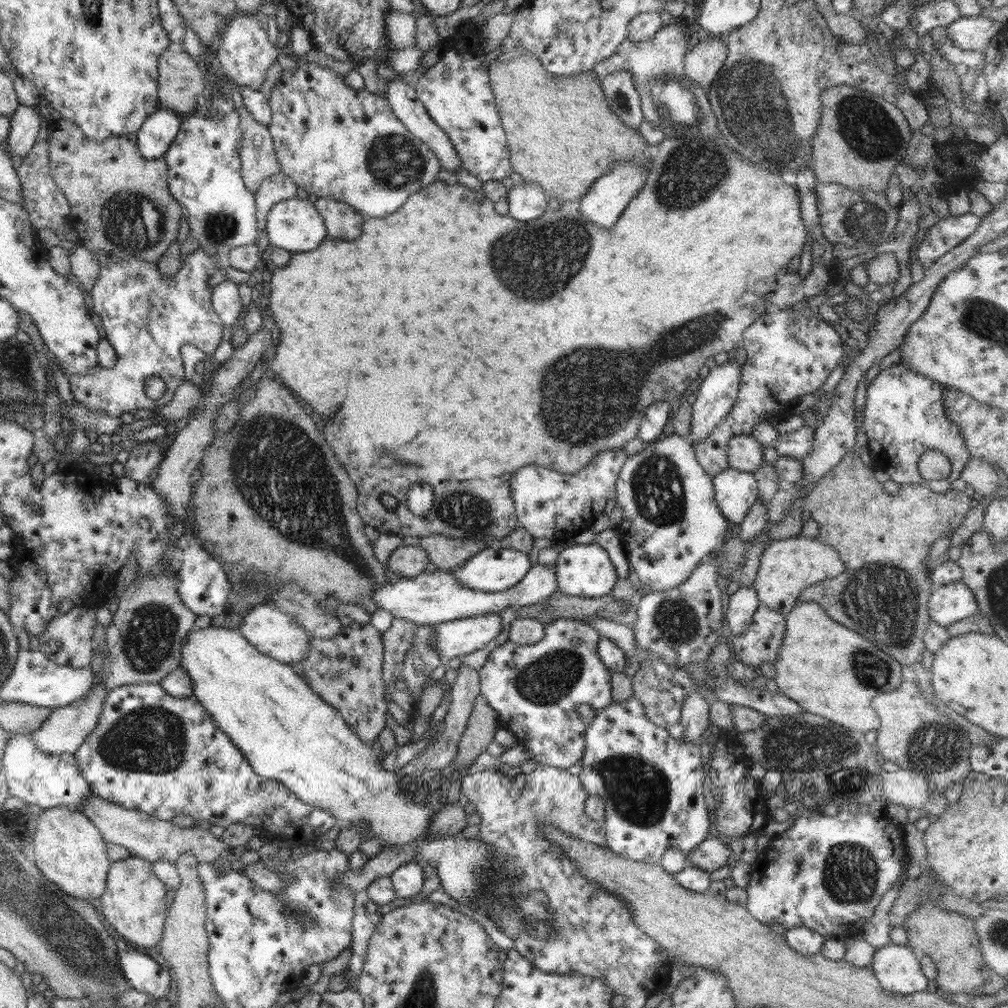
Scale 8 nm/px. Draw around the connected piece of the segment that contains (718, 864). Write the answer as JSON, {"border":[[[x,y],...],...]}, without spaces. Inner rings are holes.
{"border":[[[712,834],[687,854],[687,863],[691,867],[702,868],[712,873],[725,866],[732,854],[732,849],[724,845],[716,834]]]}

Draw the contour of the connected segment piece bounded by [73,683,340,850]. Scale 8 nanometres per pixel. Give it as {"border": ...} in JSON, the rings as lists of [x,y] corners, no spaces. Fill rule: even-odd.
{"border":[[[130,683],[117,686],[108,691],[103,702],[103,709],[98,717],[94,731],[83,741],[80,748],[73,754],[76,764],[82,776],[87,780],[94,795],[108,800],[111,803],[119,804],[127,809],[134,809],[145,812],[147,815],[155,816],[160,820],[181,821],[185,816],[192,816],[194,820],[207,820],[208,822],[226,828],[230,824],[245,824],[255,827],[261,839],[271,842],[281,840],[290,844],[295,850],[308,845],[318,844],[320,836],[326,834],[330,828],[334,828],[337,820],[327,810],[302,802],[296,795],[292,794],[282,783],[274,779],[267,779],[253,771],[247,758],[238,750],[238,747],[214,724],[209,712],[200,704],[196,697],[176,698],[170,696],[159,683]]]}

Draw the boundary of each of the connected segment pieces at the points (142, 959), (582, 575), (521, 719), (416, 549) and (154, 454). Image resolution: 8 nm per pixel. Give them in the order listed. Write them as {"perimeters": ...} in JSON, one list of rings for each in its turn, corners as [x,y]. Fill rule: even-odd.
{"perimeters":[[[[118,952],[118,966],[131,988],[151,995],[153,999],[168,998],[173,985],[170,970],[162,966],[144,952]]],[[[569,542],[555,562],[555,581],[558,583],[558,591],[568,596],[594,599],[610,594],[618,578],[616,575],[616,568],[612,565],[608,553],[594,542],[585,545]]],[[[559,619],[552,623],[546,623],[544,626],[544,637],[536,644],[529,644],[520,646],[510,640],[504,641],[501,645],[491,646],[491,652],[488,654],[486,663],[479,671],[479,683],[481,688],[481,695],[486,699],[486,702],[498,713],[499,727],[510,730],[517,739],[518,744],[524,747],[538,763],[549,764],[556,768],[567,769],[573,764],[581,760],[585,751],[585,736],[586,724],[580,720],[576,712],[576,704],[587,704],[594,710],[606,708],[612,704],[611,697],[611,672],[604,666],[600,657],[598,657],[597,644],[601,636],[592,626],[582,622],[580,619]]],[[[400,545],[387,560],[386,568],[405,578],[412,578],[424,573],[428,568],[427,552],[420,545]]],[[[157,440],[155,443],[140,443],[129,451],[128,459],[123,463],[124,474],[132,480],[137,480],[139,483],[151,484],[157,479],[159,466],[165,457],[165,448],[161,447]]]]}

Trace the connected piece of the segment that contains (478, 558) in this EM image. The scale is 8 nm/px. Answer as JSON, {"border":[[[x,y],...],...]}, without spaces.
{"border":[[[486,546],[450,573],[468,590],[504,592],[530,570],[532,563],[528,558],[528,554],[516,549]]]}

